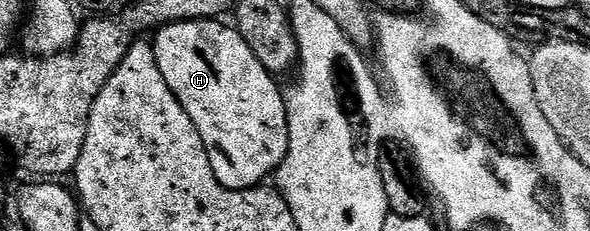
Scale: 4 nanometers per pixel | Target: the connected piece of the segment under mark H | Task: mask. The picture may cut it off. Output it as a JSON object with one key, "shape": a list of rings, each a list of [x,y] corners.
{"shape":[[[211,19],[208,21],[181,21],[171,25],[163,25],[153,34],[152,44],[156,55],[156,64],[160,66],[160,75],[164,75],[164,83],[168,83],[168,87],[172,87],[172,95],[176,95],[180,107],[184,107],[184,111],[188,111],[192,123],[196,123],[196,131],[200,131],[200,139],[204,139],[204,147],[208,151],[208,163],[212,163],[212,171],[216,175],[216,179],[225,189],[249,191],[261,186],[265,182],[262,181],[265,177],[273,178],[278,172],[280,163],[284,163],[284,155],[288,155],[286,99],[283,90],[281,88],[278,90],[278,85],[274,82],[277,81],[275,74],[268,72],[260,63],[260,59],[256,59],[256,55],[252,55],[252,47],[248,47],[248,43],[244,43],[237,28],[230,23],[225,25],[224,22],[225,20],[222,19]]]}

